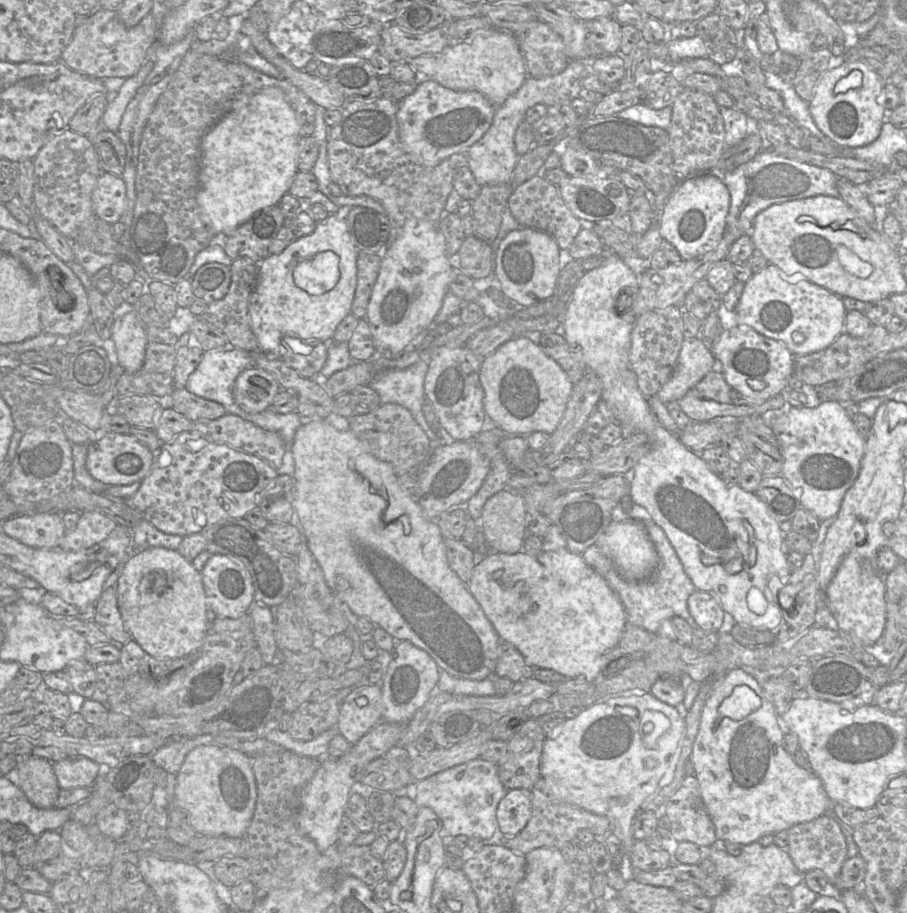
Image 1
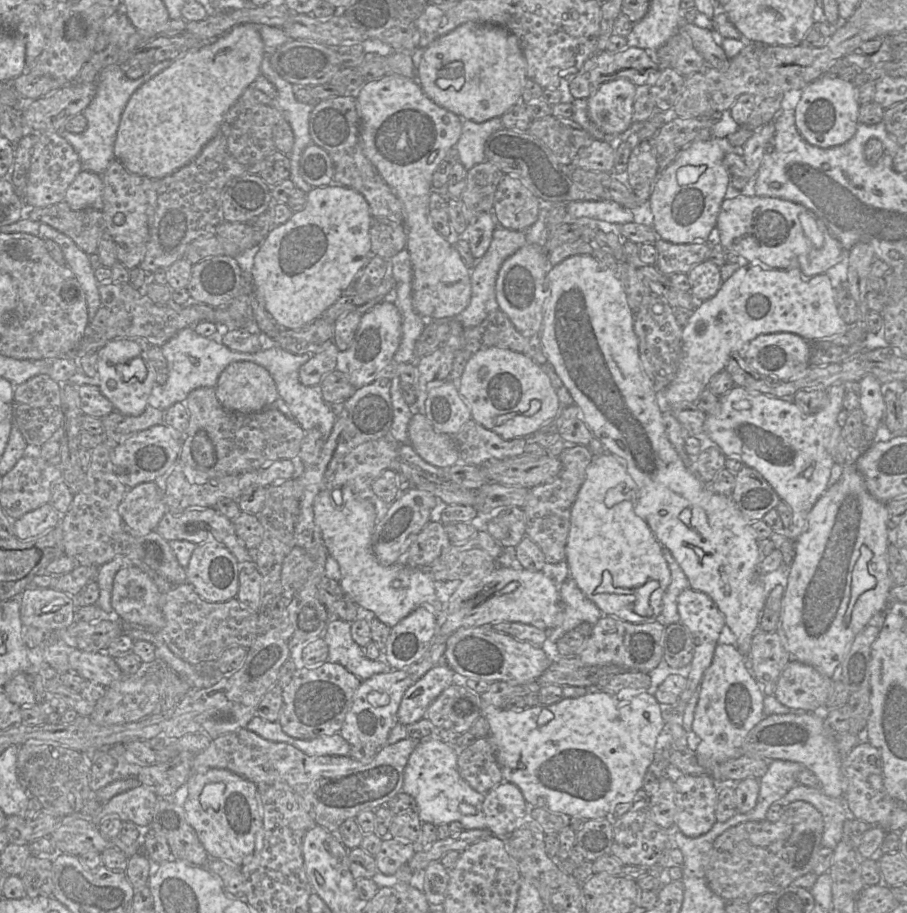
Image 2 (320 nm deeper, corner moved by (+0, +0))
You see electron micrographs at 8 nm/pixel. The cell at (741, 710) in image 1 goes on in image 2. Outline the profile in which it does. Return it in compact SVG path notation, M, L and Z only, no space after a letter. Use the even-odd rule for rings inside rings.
M717 643L711 665L699 686L692 729L699 738L696 753L717 763L743 756L742 745L749 732L765 717L764 692L733 644Z

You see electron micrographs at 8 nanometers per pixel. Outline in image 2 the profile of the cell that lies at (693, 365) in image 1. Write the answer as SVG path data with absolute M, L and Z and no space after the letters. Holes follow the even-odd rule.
M749 263L743 267L738 268L730 278L722 282L722 285L718 292L710 299L701 302L691 313L689 320L685 327L682 329L682 350L678 363L675 377L661 394L663 404L672 406L679 402L695 402L704 389L708 387L711 378L717 373L723 371L726 368L731 353L741 353L748 345L748 343L761 334L777 333L777 332L789 332L797 334L807 341L813 341L816 339L832 337L836 335L843 335L847 331L848 325L841 319L838 314L837 304L834 297L834 289L826 273L807 277L800 271L799 268L787 268L787 269L774 269L771 267L765 267L760 264Z

